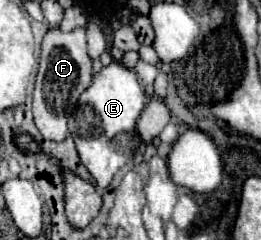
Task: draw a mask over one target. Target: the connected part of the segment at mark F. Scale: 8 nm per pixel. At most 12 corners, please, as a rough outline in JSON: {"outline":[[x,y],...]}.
{"outline":[[82,27],[50,29],[32,101],[46,139],[68,135],[68,117],[90,85]]}

